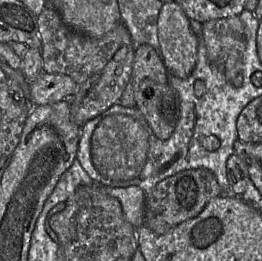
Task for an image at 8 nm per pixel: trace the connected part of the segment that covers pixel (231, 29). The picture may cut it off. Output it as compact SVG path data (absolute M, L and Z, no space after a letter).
M238 17L209 20L202 25L207 58L233 86L243 84L243 55L246 49L245 26Z

